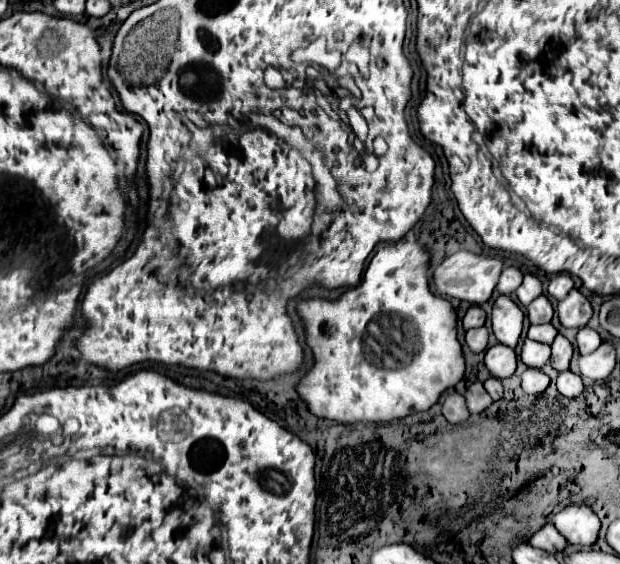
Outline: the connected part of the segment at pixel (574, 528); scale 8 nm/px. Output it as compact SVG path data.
M570 504L562 508L558 514L554 514L552 524L568 542L586 548L596 542L600 530L598 516L584 504Z

